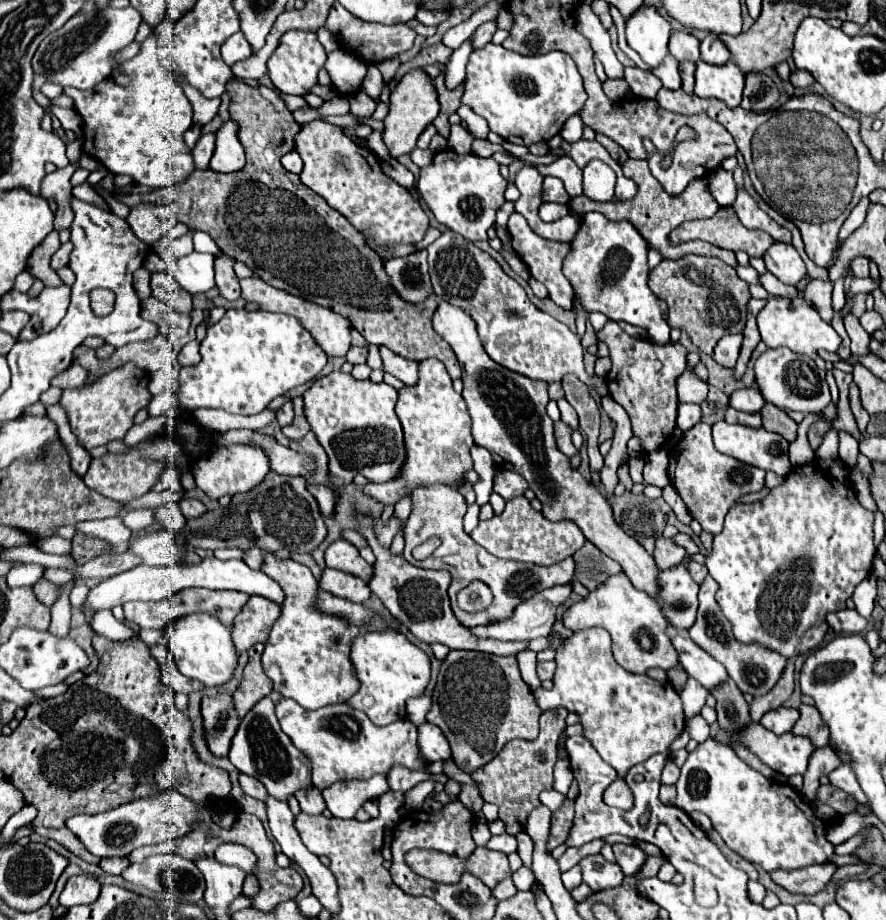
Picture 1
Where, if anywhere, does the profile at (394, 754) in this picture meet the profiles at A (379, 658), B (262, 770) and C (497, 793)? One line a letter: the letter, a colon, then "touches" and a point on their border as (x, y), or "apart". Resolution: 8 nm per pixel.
A: touches (370, 719)
B: touches (292, 742)
C: apart

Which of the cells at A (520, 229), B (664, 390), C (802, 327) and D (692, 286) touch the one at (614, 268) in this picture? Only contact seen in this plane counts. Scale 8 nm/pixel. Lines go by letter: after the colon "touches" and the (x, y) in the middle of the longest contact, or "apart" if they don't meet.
A: touches (564, 273)
B: touches (657, 343)
C: apart
D: touches (659, 299)

